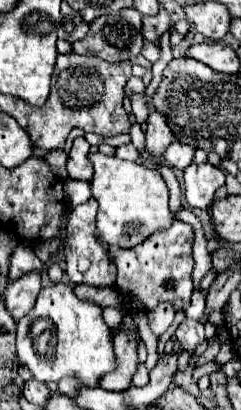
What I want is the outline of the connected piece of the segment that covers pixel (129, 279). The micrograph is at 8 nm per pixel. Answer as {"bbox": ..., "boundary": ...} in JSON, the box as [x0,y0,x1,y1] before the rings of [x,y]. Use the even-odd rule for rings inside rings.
{"bbox":[110,220,194,310],"boundary":[[[176,220],[170,228],[166,228],[162,232],[154,232],[154,236],[150,236],[150,240],[144,240],[142,244],[134,246],[130,250],[110,246],[110,258],[114,260],[114,264],[118,268],[116,288],[122,294],[136,294],[138,300],[146,308],[158,306],[162,302],[170,302],[180,310],[188,308],[190,294],[194,290],[192,242],[194,242],[192,226]]]}

